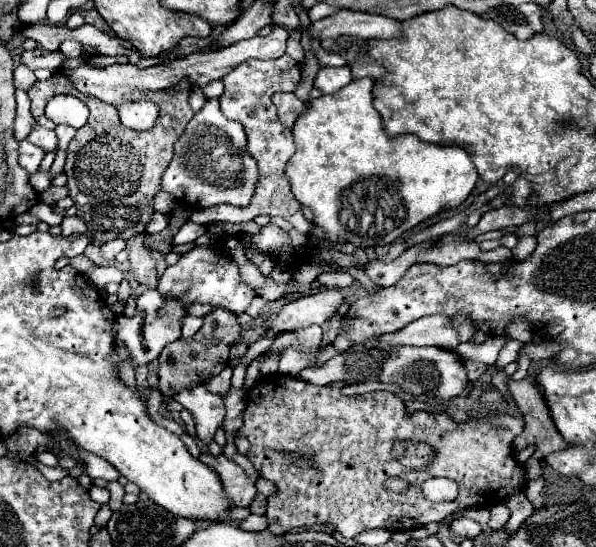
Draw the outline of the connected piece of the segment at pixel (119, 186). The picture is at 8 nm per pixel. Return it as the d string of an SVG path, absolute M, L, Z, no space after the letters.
M54 72L54 76L46 82L36 82L30 90L28 90L28 96L30 96L32 115L35 120L46 128L53 129L55 125L52 121L46 119L44 116L44 109L46 102L50 100L50 96L54 94L74 94L78 96L88 108L90 108L90 118L86 122L86 126L82 126L76 136L70 140L68 148L66 148L66 166L64 166L64 174L68 176L68 190L70 190L70 198L74 200L76 208L78 208L78 216L86 222L88 226L88 232L92 234L94 242L96 244L104 244L104 242L110 242L110 240L116 240L116 238L122 238L122 240L128 240L136 234L142 234L146 230L146 224L150 222L150 216L154 214L154 208L152 208L152 198L160 192L160 176L162 172L166 170L170 158L172 158L172 150L174 150L174 142L176 138L180 138L180 134L184 132L186 124L192 120L194 116L194 110L190 108L188 104L188 92L192 88L192 82L180 82L176 84L176 92L174 94L168 94L164 90L158 92L158 96L154 92L147 92L142 94L139 91L134 91L131 94L125 96L127 100L139 101L139 100L154 100L160 108L160 114L158 114L158 122L154 124L154 128L146 130L146 132L140 132L140 130L132 130L132 128L126 128L120 118L118 118L118 110L110 104L104 104L102 100L94 98L94 96L84 96L80 94L72 82L68 82L68 78L64 78L64 72Z

